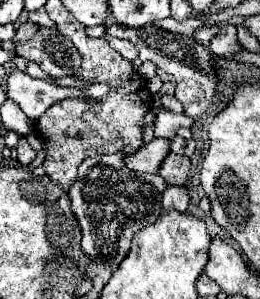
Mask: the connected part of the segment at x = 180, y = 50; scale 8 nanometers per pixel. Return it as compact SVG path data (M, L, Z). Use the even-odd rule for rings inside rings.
M111 24L107 28L107 34L133 42L139 50L139 60L135 60L137 64L151 60L163 72L173 75L176 78L175 98L183 104L183 112L193 120L203 118L217 90L217 70L215 70L217 58L213 52L209 52L195 38L173 34L173 32L163 32L163 30L157 30L153 24L147 24L145 28L123 28L121 24Z

